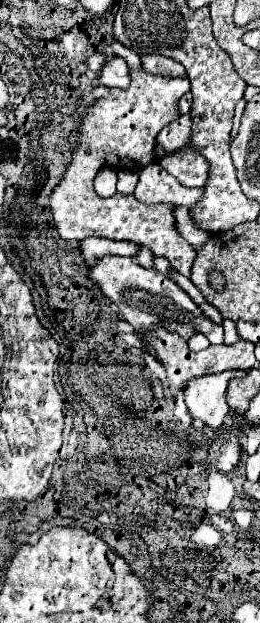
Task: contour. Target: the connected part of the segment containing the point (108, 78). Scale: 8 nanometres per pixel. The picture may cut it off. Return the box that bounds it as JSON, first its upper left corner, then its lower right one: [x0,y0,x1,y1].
[97,55,131,89]

